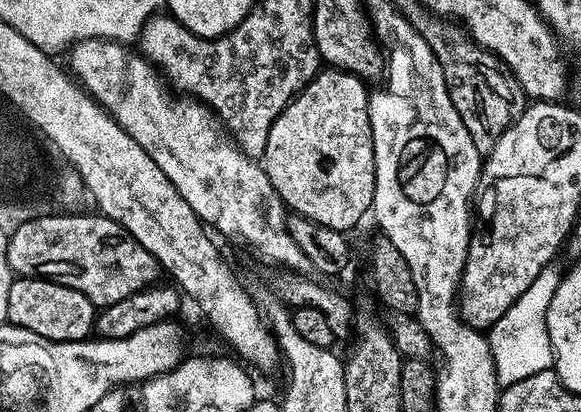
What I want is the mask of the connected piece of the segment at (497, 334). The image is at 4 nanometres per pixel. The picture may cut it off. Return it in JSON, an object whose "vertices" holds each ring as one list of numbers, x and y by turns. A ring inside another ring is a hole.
{"vertices":[[550,263,511,303,507,315,499,319,487,331,491,355,495,363,495,375,497,376,498,386,504,387,511,383,519,383,519,379,527,379,527,375,539,375,539,371,552,369,553,367,553,348,551,347,551,335,547,331,547,307,551,303,551,295,555,295,555,287,559,287,562,270,556,269,556,264]]}

